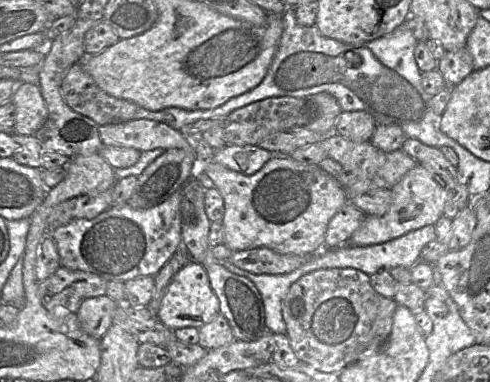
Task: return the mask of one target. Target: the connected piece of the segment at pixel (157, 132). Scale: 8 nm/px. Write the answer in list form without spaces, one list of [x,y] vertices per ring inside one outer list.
[[[132,119],[99,126],[103,145],[133,148],[140,152],[161,149],[194,151],[194,142],[180,131],[149,119]]]

